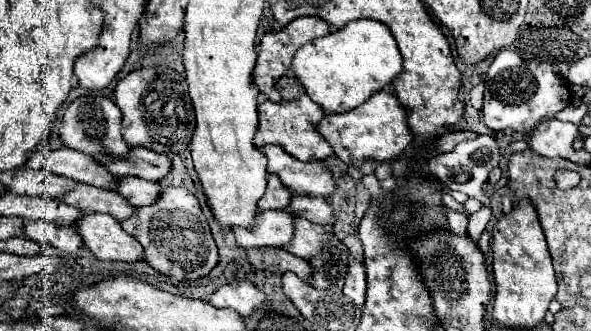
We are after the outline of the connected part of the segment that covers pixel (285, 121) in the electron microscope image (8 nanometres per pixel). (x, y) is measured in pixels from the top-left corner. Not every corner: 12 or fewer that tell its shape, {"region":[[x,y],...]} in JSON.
{"region":[[291,74],[279,78],[279,104],[259,106],[255,146],[291,156],[331,158],[317,134],[325,118]]}

